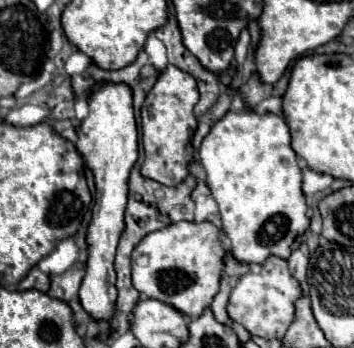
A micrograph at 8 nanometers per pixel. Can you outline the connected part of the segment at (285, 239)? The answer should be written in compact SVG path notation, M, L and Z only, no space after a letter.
M229 111L217 121L199 149L199 163L207 173L207 187L219 205L219 215L225 235L231 239L233 257L239 263L263 263L275 255L287 259L301 243L303 233L309 227L307 205L301 193L301 169L297 167L297 155L289 145L289 127L281 115L265 113L233 113Z

